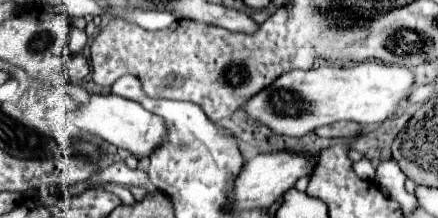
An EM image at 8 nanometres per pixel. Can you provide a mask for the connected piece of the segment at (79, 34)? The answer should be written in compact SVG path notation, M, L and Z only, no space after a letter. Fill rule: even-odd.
M70 27L70 53L80 53L86 41L88 41L88 35L84 29Z

